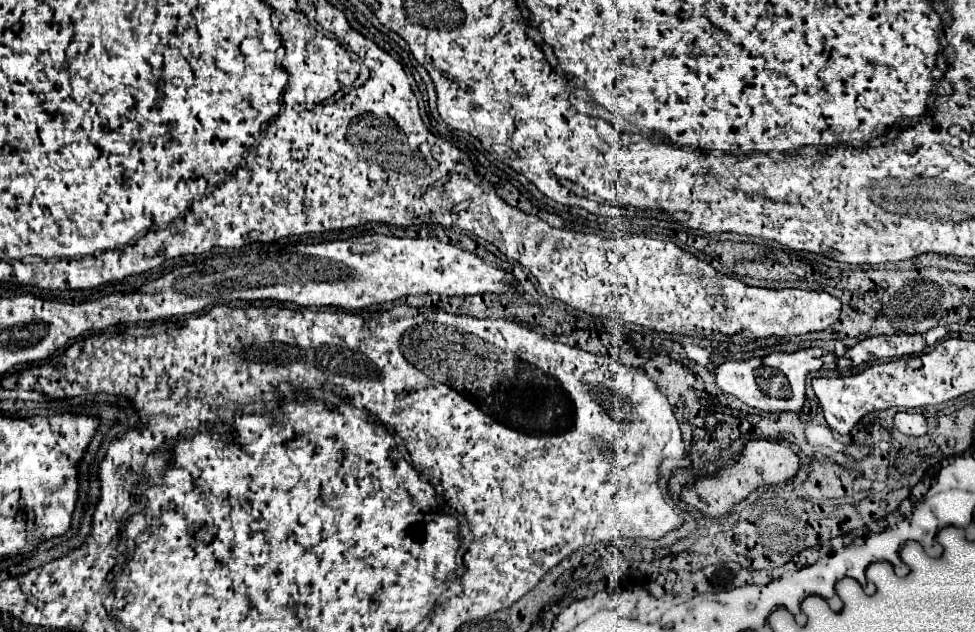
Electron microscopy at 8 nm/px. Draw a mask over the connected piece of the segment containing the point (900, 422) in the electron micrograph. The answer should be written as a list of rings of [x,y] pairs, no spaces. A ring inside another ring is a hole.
[[[898,412],[894,416],[894,428],[908,436],[922,436],[926,434],[926,418],[916,412]]]

